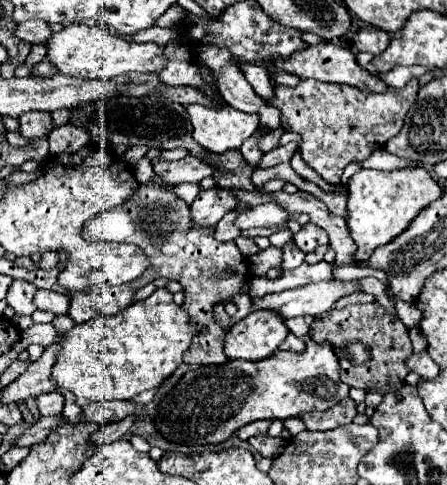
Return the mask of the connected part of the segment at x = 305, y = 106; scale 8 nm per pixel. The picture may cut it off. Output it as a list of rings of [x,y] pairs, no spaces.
[[[303,79],[297,87],[275,85],[275,97],[267,103],[281,111],[285,131],[301,135],[301,157],[327,183],[339,185],[343,169],[353,161],[365,161],[375,149],[385,147],[401,127],[419,91],[419,79],[411,79],[405,87],[387,87],[385,93],[373,93],[351,85],[319,83]]]

